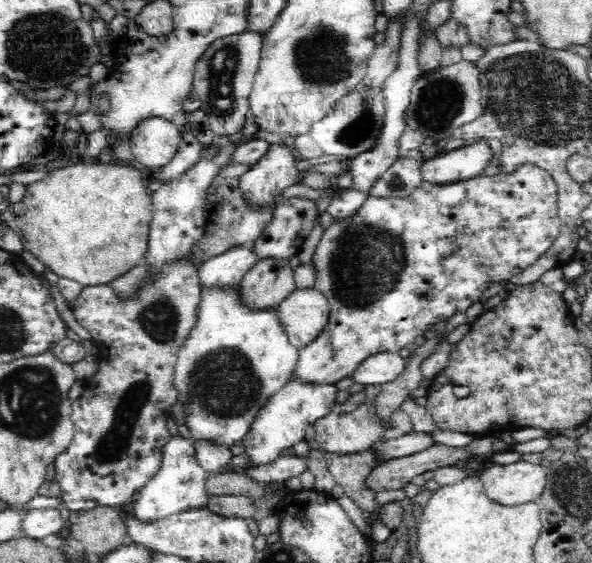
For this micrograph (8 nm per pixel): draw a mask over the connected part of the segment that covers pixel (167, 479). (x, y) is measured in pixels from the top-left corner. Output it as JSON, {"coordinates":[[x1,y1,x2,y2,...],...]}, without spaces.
{"coordinates":[[178,434,172,435,162,454,162,464,158,472,140,489,138,498,134,501,134,516,144,522,168,518,200,506,206,507,210,497,206,491,206,478,210,474,198,464,192,439,184,439]]}

